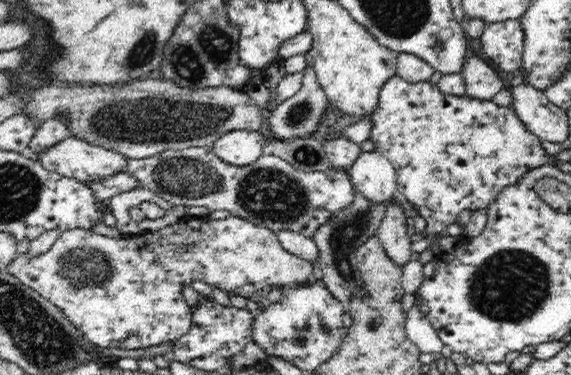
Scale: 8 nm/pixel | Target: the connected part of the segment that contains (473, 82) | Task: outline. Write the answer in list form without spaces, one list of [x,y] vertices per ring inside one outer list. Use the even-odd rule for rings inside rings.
[[[471,56],[464,62],[461,74],[467,96],[479,101],[490,101],[503,89],[503,81],[498,73],[478,56]]]

